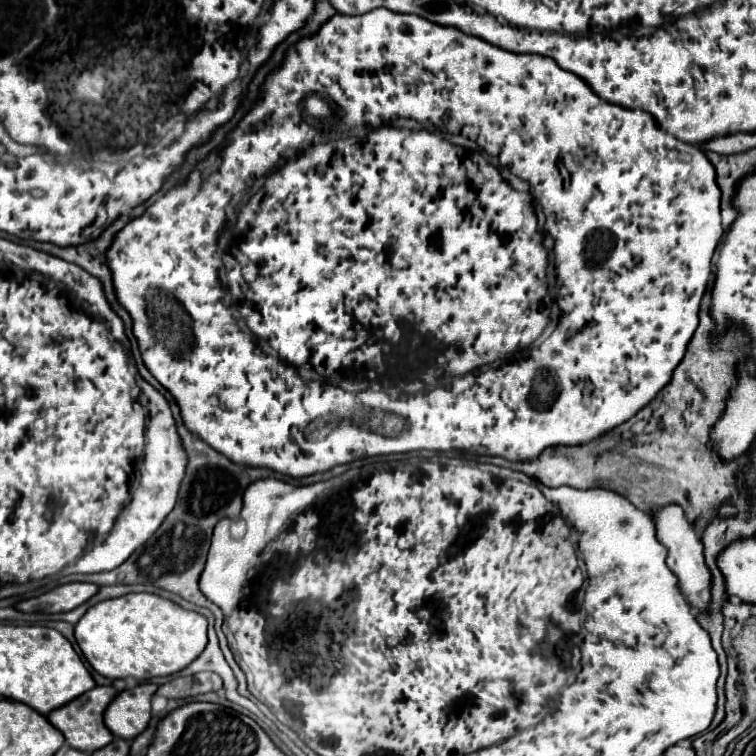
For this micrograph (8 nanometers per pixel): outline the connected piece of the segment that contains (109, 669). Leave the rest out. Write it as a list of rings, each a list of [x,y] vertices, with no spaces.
[[[128,593],[92,605],[76,623],[74,635],[84,657],[100,675],[108,679],[134,677],[136,681],[148,681],[190,665],[208,643],[206,627],[206,617],[170,599],[154,593]]]

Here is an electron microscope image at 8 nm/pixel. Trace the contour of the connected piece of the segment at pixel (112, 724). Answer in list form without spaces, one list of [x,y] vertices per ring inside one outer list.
[[[140,683],[134,689],[124,689],[120,691],[114,699],[112,705],[108,705],[108,709],[104,711],[104,723],[108,725],[108,729],[116,735],[116,737],[124,737],[126,741],[134,739],[136,735],[140,735],[148,721],[150,721],[150,697],[154,695],[158,687],[152,683]]]

